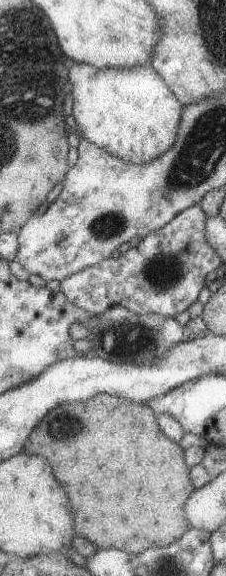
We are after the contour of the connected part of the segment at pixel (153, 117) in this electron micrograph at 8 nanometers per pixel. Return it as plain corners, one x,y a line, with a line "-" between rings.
88,63
74,64
70,68
69,82
72,83
74,97
71,121
80,137
86,137
108,154
134,164
153,161
172,148
180,126
183,104
150,63
125,69
99,69

